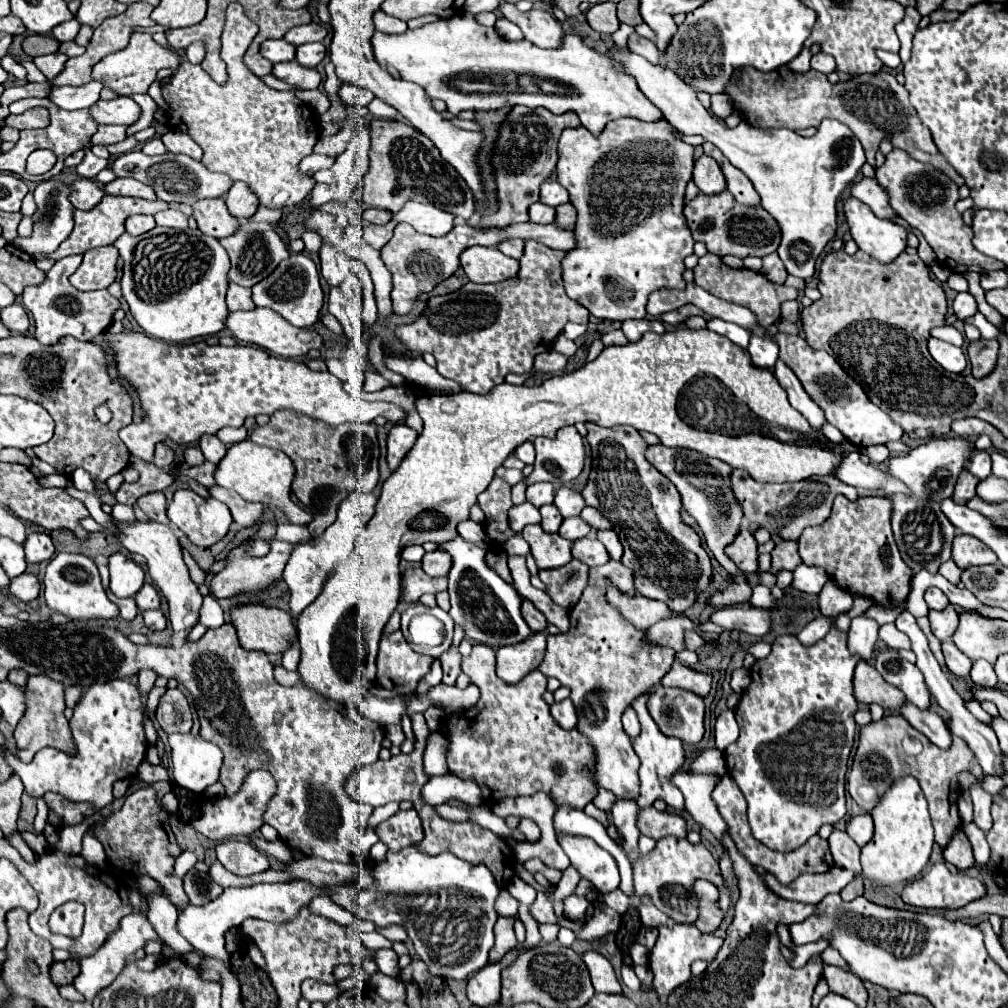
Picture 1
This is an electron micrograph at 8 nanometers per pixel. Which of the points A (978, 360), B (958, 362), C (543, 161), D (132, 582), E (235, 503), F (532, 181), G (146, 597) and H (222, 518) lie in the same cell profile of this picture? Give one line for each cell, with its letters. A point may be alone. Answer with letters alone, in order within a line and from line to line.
A
B
C F
D
E
G
H

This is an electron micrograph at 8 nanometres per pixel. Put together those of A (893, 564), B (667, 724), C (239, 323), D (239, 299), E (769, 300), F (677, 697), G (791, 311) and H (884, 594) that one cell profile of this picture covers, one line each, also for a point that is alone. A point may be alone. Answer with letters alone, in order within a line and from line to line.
A H
B F
C
D
E
G

